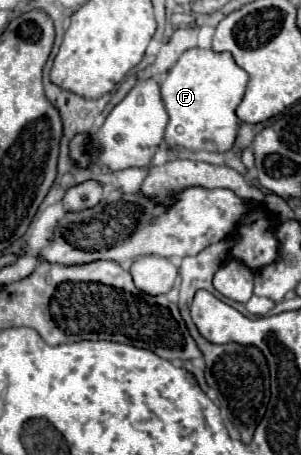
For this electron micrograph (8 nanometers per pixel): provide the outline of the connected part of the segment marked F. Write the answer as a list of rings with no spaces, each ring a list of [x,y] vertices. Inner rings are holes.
[[[211,49],[185,51],[161,83],[161,99],[169,115],[169,125],[165,127],[167,145],[211,153],[225,153],[233,149],[239,129],[235,109],[245,95],[245,87],[247,73],[229,53],[215,53]]]

